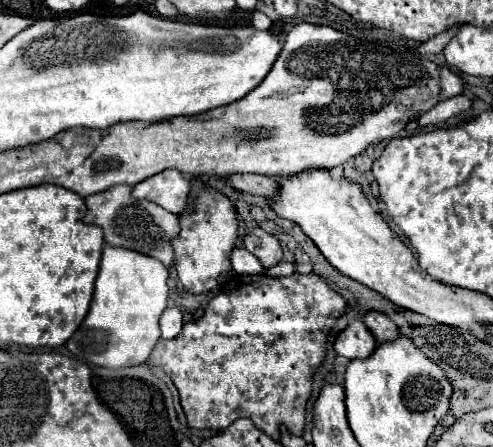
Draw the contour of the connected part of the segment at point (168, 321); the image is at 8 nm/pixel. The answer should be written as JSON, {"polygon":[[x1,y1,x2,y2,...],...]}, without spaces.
{"polygon":[[168,306,164,310,164,314,160,316,160,328,162,328,162,338,174,338,180,334,184,326,184,320,182,320,182,312,180,308,176,306]]}

